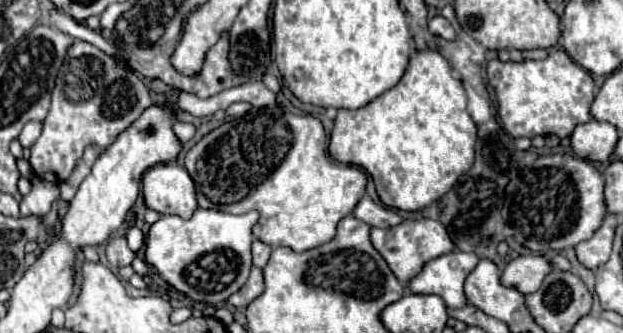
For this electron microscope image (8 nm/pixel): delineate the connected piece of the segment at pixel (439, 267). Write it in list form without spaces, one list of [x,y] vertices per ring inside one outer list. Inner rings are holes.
[[[451,251],[437,259],[431,259],[423,271],[409,281],[411,293],[435,293],[439,295],[447,307],[457,309],[467,305],[467,297],[463,291],[463,283],[467,275],[475,269],[479,257],[475,253]]]

